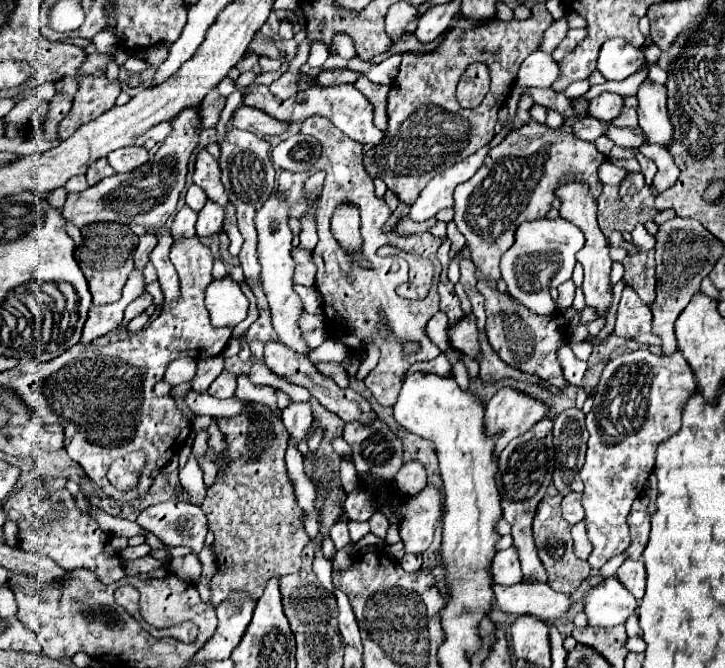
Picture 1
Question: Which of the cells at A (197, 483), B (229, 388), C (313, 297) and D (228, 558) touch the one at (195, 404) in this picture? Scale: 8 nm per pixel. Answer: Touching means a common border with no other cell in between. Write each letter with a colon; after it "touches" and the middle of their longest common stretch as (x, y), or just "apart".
A: apart
B: touches (218, 397)
C: apart
D: touches (235, 414)

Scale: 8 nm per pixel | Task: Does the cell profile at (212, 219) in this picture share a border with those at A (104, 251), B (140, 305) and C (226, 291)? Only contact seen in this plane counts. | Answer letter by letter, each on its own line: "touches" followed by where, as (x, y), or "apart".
A: apart
B: apart
C: apart

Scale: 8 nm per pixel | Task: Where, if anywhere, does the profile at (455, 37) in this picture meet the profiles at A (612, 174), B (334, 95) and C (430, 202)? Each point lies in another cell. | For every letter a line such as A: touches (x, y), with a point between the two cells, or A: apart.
A: apart
B: touches (380, 140)
C: touches (446, 168)

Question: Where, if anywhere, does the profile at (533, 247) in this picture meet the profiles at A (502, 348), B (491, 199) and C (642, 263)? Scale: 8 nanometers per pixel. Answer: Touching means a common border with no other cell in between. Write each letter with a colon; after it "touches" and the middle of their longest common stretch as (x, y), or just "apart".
A: touches (528, 307)
B: touches (514, 240)
C: apart

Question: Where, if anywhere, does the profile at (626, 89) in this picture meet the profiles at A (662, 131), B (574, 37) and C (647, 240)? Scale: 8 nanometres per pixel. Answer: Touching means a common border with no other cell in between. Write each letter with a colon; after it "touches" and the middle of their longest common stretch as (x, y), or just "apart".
A: touches (639, 86)
B: apart
C: apart

